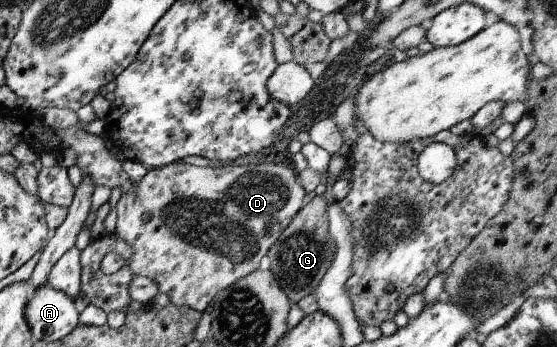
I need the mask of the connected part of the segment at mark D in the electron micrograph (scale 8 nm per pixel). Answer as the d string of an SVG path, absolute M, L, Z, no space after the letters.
M173 162L165 165L164 168L152 168L147 171L147 174L140 182L134 183L133 191L121 195L117 202L117 227L115 231L124 238L133 247L133 257L128 261L128 265L132 266L132 271L136 276L146 276L153 279L159 287L159 291L168 295L172 304L178 307L186 306L199 312L208 311L210 303L214 296L218 295L223 289L229 287L238 280L245 278L250 272L260 267L260 259L267 255L269 249L277 243L278 237L268 237L262 239L266 233L266 227L270 231L285 231L288 224L293 220L293 217L301 211L302 199L304 199L304 187L300 187L296 183L296 175L292 168L284 167L279 163L247 163L245 165L210 165L206 167L193 166L184 162Z

